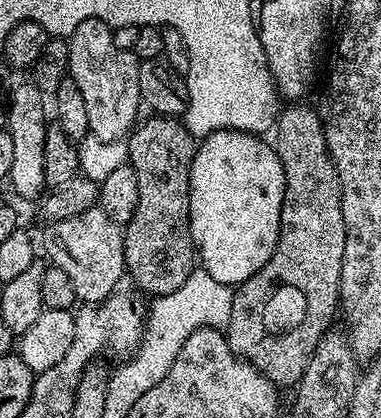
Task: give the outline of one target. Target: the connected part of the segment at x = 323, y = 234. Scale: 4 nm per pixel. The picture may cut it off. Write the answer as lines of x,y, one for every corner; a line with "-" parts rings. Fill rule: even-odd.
287,104
282,107
281,113
273,127
275,138
273,137
273,145
275,148
275,154
281,160
283,165
283,175
285,176
285,184
283,185
283,207
281,208
281,224
279,225
279,239
277,240
277,248
273,252
273,256
269,256
267,261
273,266
273,278
279,278
283,282
289,282
297,288
301,288
307,298
309,298
309,320
307,320
307,326
305,326
305,332
299,332
299,346
295,352
289,354
287,362
289,362
289,374
285,374
285,370
281,372
281,364
279,366
279,372
277,372
277,381
275,381
276,387
288,388
294,387
301,380
301,376
305,372
307,365
309,364
311,357
313,356
315,349
317,348
319,341
322,340
324,334
328,330
332,329
333,323
331,322
335,318
335,310
337,314
337,307
340,305
339,301
339,285
341,284
341,260
345,256
345,220
343,219
343,213
341,212
341,196
339,195
339,177
335,171
335,162
331,159
331,153
327,147
327,141
325,140
325,132
323,131
323,119
320,111
314,110
311,106
299,106
303,104

